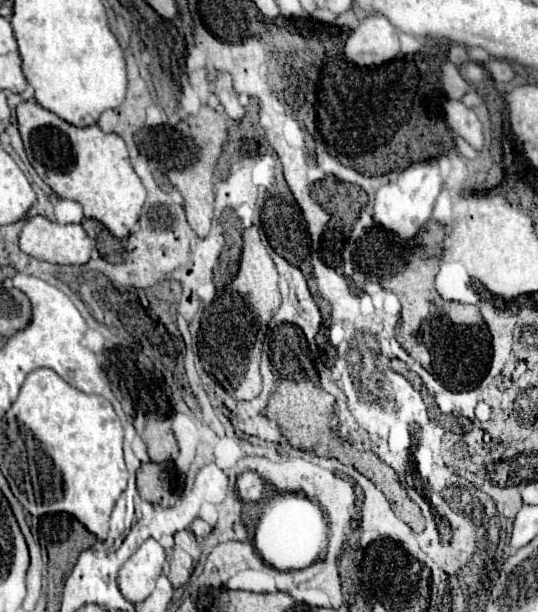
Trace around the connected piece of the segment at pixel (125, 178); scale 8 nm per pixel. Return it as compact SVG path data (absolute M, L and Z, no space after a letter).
M34 101L20 103L16 107L16 117L28 161L38 177L50 185L60 199L80 203L84 217L100 221L114 237L124 239L146 205L148 189L134 173L122 137L116 133L102 133L98 125L84 129L74 127Z

